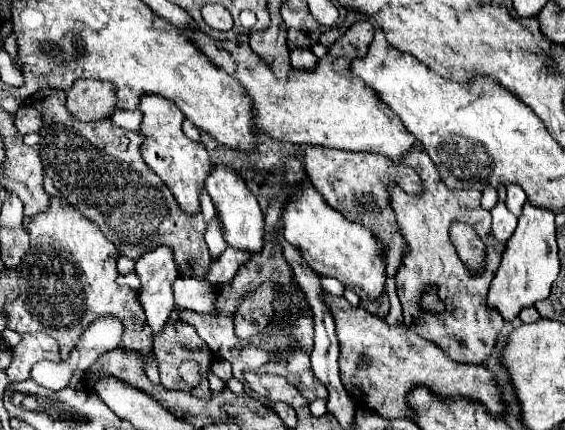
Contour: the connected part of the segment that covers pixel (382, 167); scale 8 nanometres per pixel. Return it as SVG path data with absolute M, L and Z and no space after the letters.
M305 146L303 150L303 162L307 168L307 176L313 184L313 188L323 196L323 200L335 208L339 214L343 214L351 222L367 224L385 244L389 244L387 254L387 274L393 276L397 268L401 266L401 260L409 248L405 242L395 212L389 202L389 184L407 184L407 194L419 194L423 192L421 178L415 170L407 168L405 164L393 162L381 154L369 154L369 152L345 152L345 150L333 150L323 146Z

